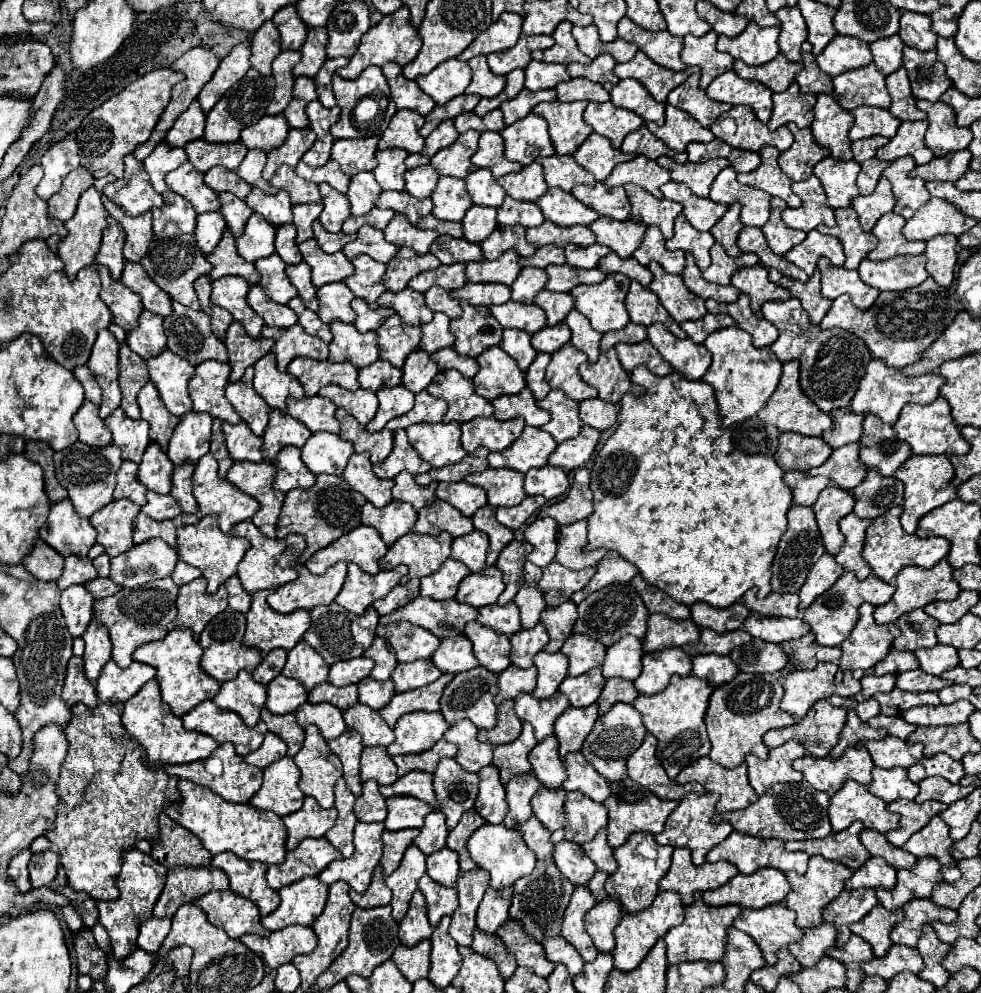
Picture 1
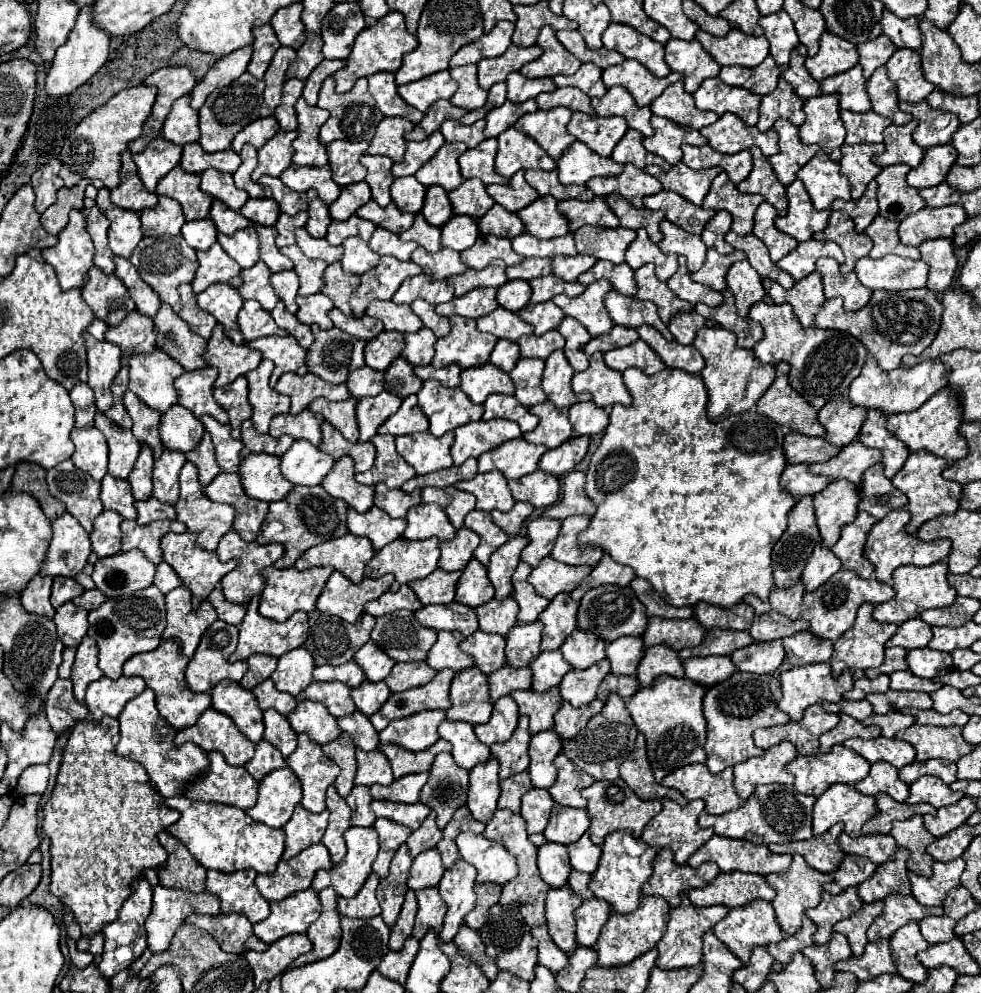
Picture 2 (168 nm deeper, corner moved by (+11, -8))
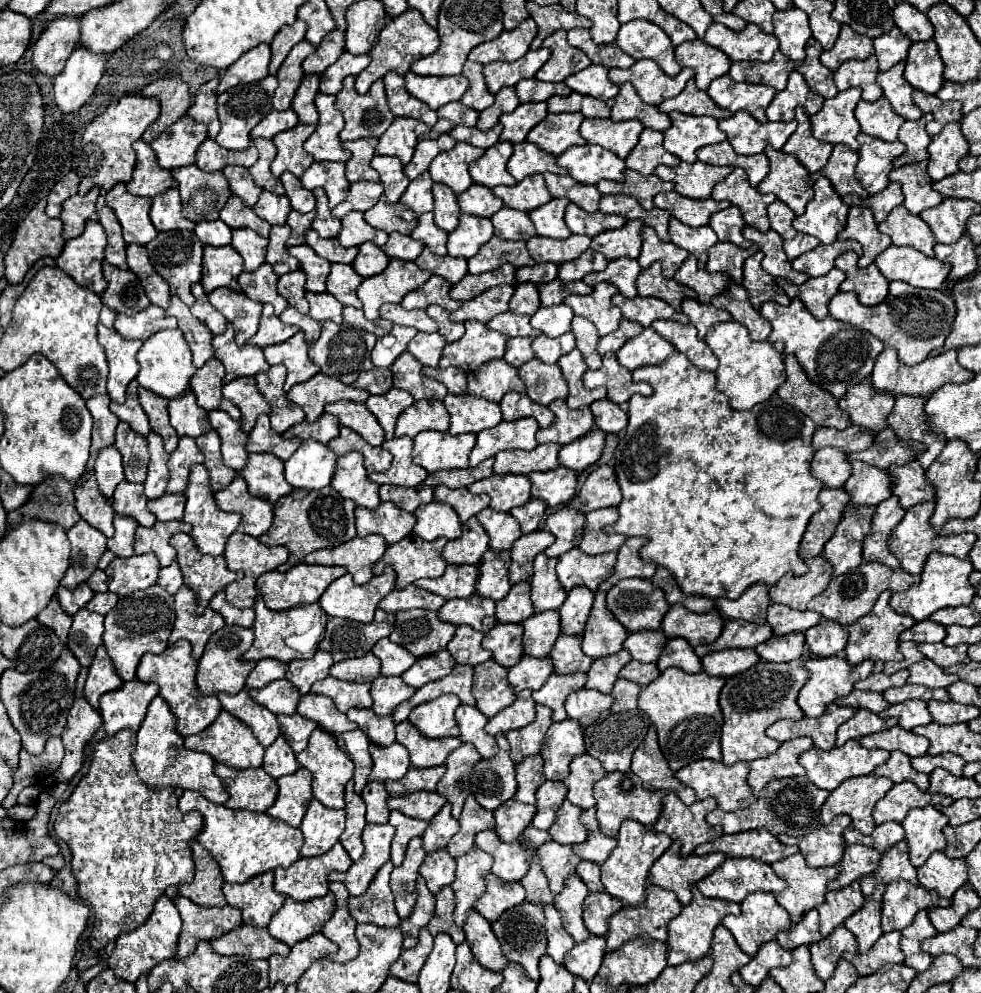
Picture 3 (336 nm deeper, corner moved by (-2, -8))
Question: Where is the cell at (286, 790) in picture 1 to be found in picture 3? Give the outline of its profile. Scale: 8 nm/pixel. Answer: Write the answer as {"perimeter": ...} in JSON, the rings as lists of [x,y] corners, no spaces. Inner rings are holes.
{"perimeter":[[[298,768],[294,774],[276,780],[280,786],[274,806],[266,810],[268,816],[284,820],[290,826],[300,826],[308,804],[312,800],[312,774],[306,768]]]}

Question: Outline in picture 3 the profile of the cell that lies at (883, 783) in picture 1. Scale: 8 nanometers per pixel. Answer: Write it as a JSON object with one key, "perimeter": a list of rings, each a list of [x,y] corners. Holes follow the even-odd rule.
{"perimeter":[[[898,750],[898,752],[890,752],[888,762],[884,762],[882,766],[878,766],[878,768],[874,770],[874,774],[876,774],[876,776],[886,776],[886,778],[890,778],[890,780],[896,782],[896,784],[898,784],[898,782],[904,782],[904,780],[910,780],[910,782],[914,782],[920,790],[928,790],[928,786],[930,786],[928,774],[922,774],[922,772],[914,770],[914,768],[910,766],[910,756],[902,754],[900,750]]]}

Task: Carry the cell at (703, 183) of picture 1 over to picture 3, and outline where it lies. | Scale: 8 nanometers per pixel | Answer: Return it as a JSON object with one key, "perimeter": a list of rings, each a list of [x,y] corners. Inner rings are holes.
{"perimeter":[[[680,162],[678,168],[668,168],[668,166],[658,166],[654,170],[654,174],[662,180],[670,180],[676,184],[676,192],[680,192],[682,196],[688,198],[710,198],[710,192],[714,188],[714,184],[718,184],[720,180],[724,180],[734,168],[732,166],[710,166],[710,164],[702,164],[702,162]]]}

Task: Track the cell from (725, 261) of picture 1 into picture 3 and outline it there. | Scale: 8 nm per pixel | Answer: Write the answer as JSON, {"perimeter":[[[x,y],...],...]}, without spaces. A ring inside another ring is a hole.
{"perimeter":[[[716,242],[710,250],[708,250],[708,262],[706,262],[706,270],[710,272],[726,272],[730,274],[730,278],[738,284],[742,284],[742,268],[744,268],[744,260],[748,256],[752,256],[754,252],[758,252],[758,246],[752,248],[738,248],[732,242]]]}

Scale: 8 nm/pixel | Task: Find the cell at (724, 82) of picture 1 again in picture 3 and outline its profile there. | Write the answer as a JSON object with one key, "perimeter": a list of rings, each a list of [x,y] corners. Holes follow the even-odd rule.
{"perimeter":[[[720,76],[708,88],[710,98],[730,112],[748,110],[758,122],[766,120],[766,108],[772,102],[776,90],[764,84],[738,84],[730,76]]]}

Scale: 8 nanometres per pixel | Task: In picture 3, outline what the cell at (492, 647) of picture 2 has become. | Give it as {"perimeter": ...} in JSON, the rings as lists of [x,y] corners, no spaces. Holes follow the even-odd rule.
{"perimeter":[[[496,624],[482,640],[482,646],[494,654],[494,660],[504,668],[512,668],[520,662],[522,648],[522,626],[520,624]]]}

